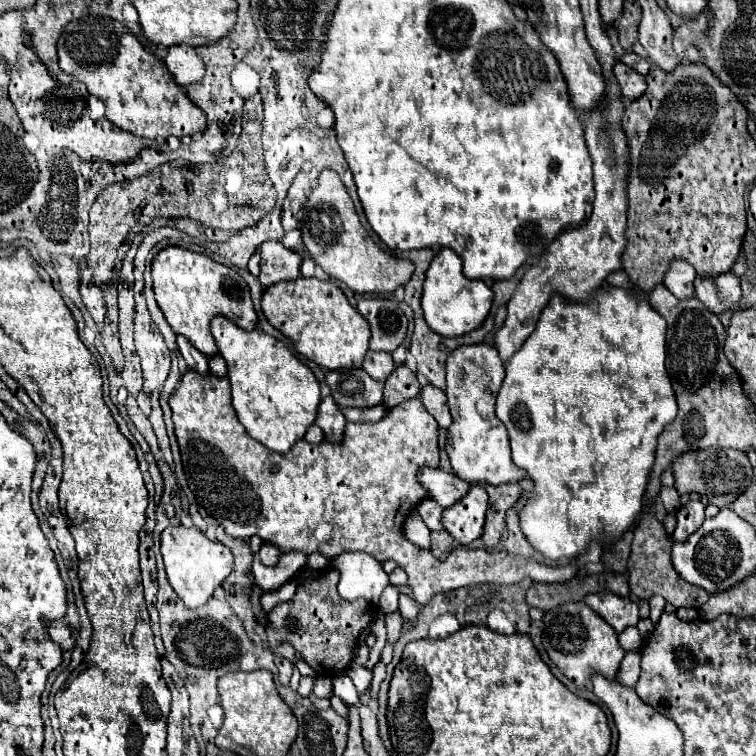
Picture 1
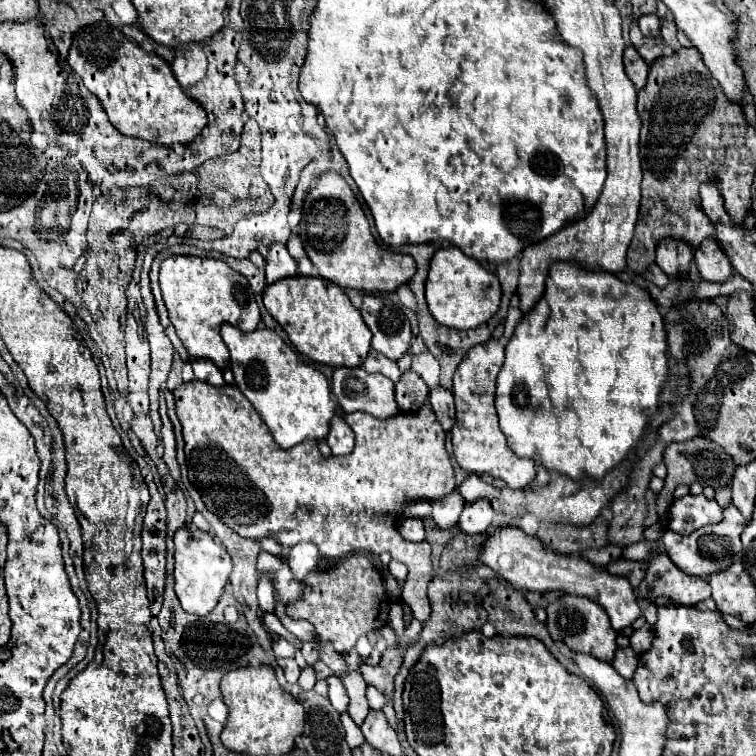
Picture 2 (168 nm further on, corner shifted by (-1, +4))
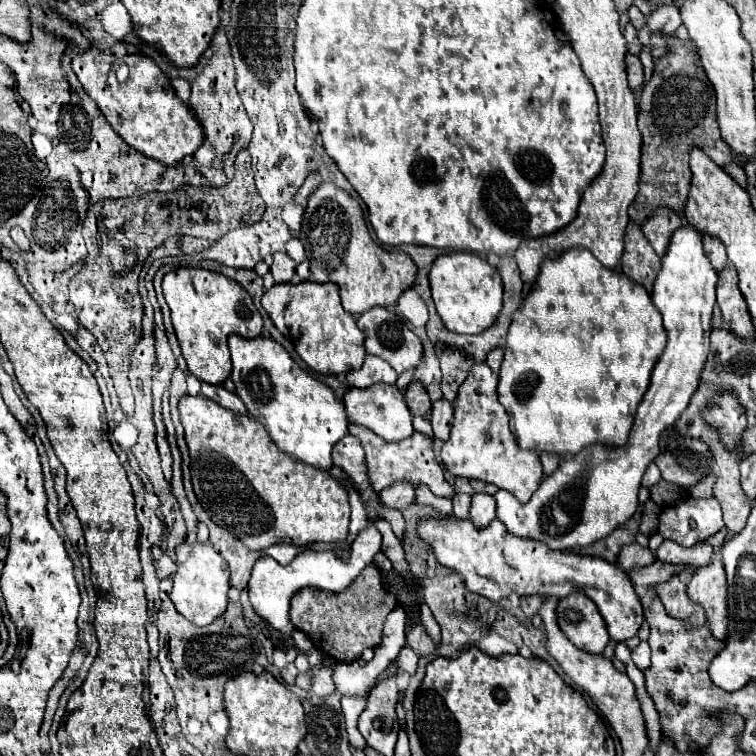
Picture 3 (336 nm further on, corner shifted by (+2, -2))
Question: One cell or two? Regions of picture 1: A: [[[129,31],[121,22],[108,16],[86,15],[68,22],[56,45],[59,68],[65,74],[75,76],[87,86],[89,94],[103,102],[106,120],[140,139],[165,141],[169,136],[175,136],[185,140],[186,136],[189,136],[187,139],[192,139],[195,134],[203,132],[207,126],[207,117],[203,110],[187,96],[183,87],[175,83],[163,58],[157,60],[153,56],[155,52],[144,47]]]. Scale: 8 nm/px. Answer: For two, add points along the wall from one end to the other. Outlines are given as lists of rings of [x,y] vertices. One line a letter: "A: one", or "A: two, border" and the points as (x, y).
A: one

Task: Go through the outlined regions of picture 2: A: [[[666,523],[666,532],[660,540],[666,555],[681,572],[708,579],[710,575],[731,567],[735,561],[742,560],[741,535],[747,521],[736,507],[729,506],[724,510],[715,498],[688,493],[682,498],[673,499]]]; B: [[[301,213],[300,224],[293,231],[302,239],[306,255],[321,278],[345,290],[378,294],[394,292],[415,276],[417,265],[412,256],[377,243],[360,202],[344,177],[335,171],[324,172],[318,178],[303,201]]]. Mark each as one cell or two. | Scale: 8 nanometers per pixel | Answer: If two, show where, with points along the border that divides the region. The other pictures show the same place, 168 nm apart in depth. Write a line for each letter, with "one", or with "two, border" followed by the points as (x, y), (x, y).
A: two, border (724, 510), (719, 522), (703, 525), (687, 535), (666, 529)
B: one

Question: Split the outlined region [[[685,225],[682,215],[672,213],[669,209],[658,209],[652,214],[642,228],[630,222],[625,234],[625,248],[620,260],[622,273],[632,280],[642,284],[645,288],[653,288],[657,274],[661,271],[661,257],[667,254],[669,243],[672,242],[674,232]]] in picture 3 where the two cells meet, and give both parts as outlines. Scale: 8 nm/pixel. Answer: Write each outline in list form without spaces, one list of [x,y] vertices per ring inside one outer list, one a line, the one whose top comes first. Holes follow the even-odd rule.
[[[658,209],[641,229],[652,246],[654,254],[664,257],[674,232],[683,225],[685,225],[685,219],[682,215],[672,213],[669,209]]]
[[[634,222],[627,225],[625,248],[620,260],[622,273],[645,288],[653,288],[657,274],[661,271],[661,257],[654,254],[643,231]]]

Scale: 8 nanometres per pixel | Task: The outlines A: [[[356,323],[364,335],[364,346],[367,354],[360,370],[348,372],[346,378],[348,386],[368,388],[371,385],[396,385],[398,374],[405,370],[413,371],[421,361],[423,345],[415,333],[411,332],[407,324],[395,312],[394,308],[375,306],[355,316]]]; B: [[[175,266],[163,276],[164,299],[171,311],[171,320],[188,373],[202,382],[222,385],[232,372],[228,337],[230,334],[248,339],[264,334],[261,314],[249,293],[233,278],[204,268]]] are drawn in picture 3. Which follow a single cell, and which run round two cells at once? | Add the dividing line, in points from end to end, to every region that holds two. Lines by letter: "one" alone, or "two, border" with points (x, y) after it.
A: two, border (367, 353), (372, 353), (384, 359), (397, 374)
B: one

